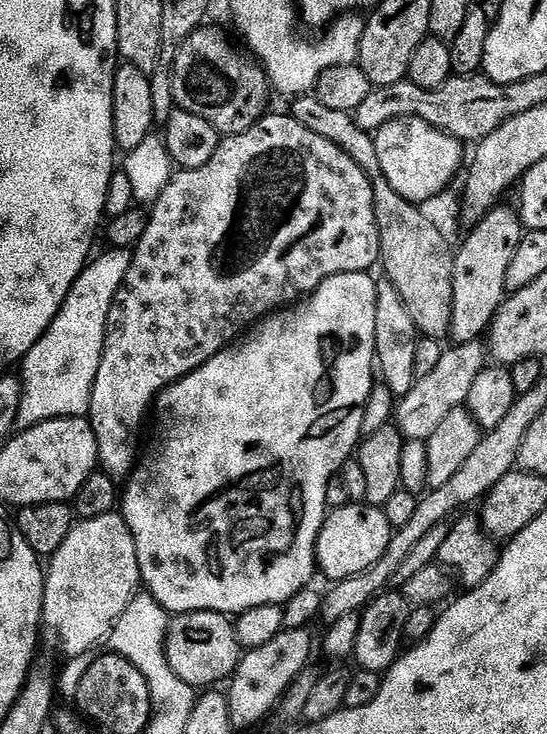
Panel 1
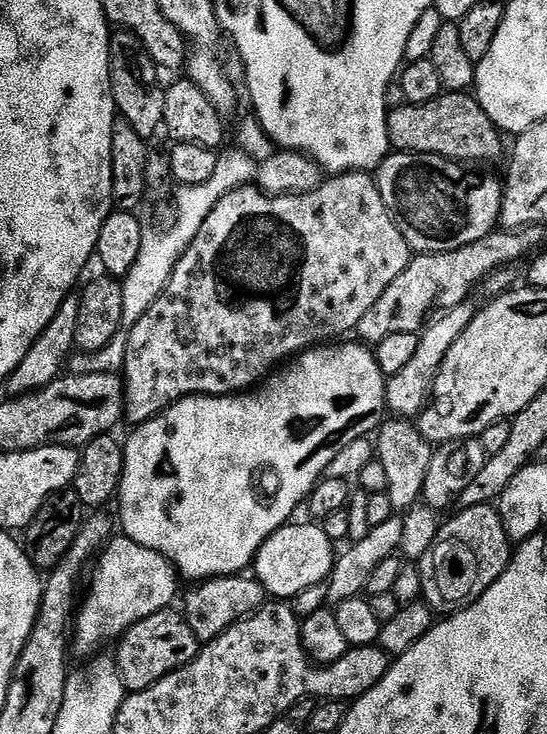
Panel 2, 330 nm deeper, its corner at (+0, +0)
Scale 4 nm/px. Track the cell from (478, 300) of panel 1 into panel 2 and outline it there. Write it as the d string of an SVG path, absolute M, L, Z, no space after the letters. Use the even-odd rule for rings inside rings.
M472 302L459 304L447 309L443 314L437 315L424 331L419 333L420 341L414 358L404 369L398 370L396 376L387 381L388 402L386 408L389 413L400 418L416 418L427 409L430 397L436 387L436 379L442 370L442 362L446 358L450 346L454 346L454 342L458 342L458 338L462 338L466 326L470 326L470 322L476 318L477 311L477 305L472 305Z

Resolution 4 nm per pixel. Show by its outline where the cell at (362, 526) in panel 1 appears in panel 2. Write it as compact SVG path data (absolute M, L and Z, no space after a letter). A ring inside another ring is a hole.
M289 522L276 531L258 550L254 561L254 576L265 593L280 602L288 602L308 587L325 583L332 572L337 553L332 552L334 541L316 522L296 524Z

